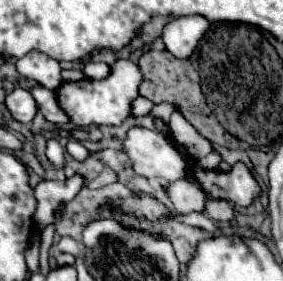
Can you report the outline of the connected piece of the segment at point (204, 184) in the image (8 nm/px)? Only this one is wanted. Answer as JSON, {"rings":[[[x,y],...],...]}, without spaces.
{"rings":[[[237,162],[229,172],[221,170],[193,170],[199,186],[205,194],[215,196],[215,200],[227,200],[233,206],[247,208],[261,196],[261,186],[255,180],[247,164]]]}

